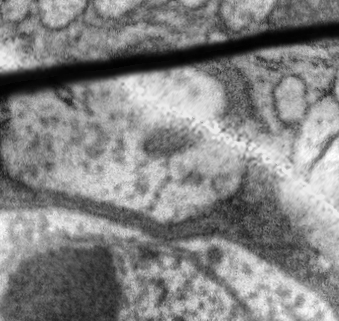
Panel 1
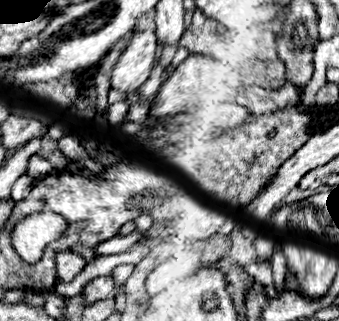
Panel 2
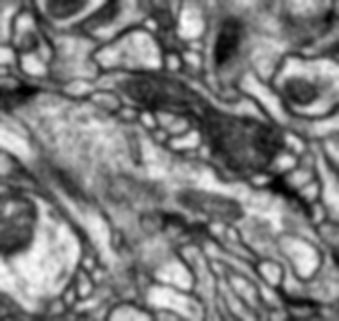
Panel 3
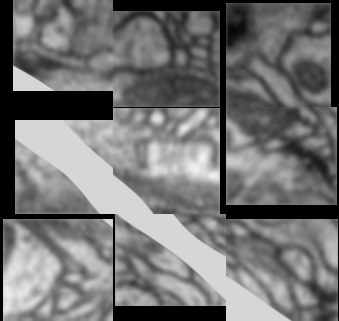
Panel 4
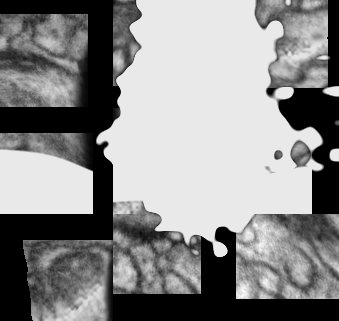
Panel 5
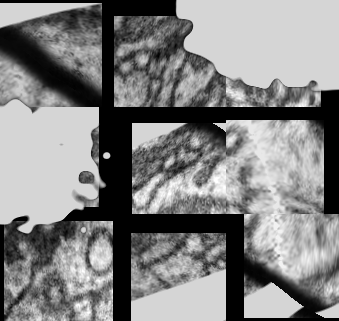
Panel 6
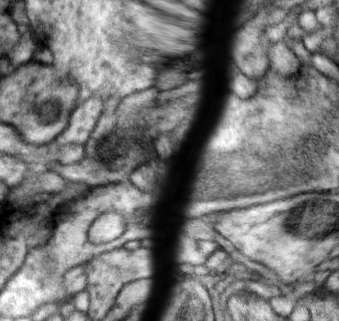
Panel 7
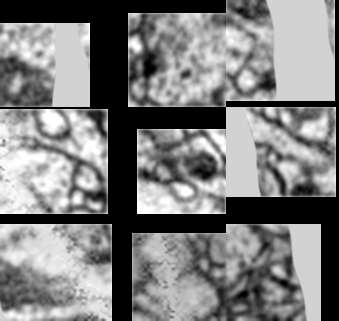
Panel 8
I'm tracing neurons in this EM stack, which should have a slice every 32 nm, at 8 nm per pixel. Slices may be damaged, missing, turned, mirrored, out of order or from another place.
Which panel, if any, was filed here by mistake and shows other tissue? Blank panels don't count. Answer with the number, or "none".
1

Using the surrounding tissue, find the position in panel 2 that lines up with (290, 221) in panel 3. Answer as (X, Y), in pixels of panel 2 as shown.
(48, 199)

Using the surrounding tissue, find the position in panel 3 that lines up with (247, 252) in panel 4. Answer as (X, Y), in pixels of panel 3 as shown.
(231, 260)

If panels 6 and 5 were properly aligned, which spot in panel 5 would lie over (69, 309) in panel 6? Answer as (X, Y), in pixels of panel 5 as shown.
(286, 284)

